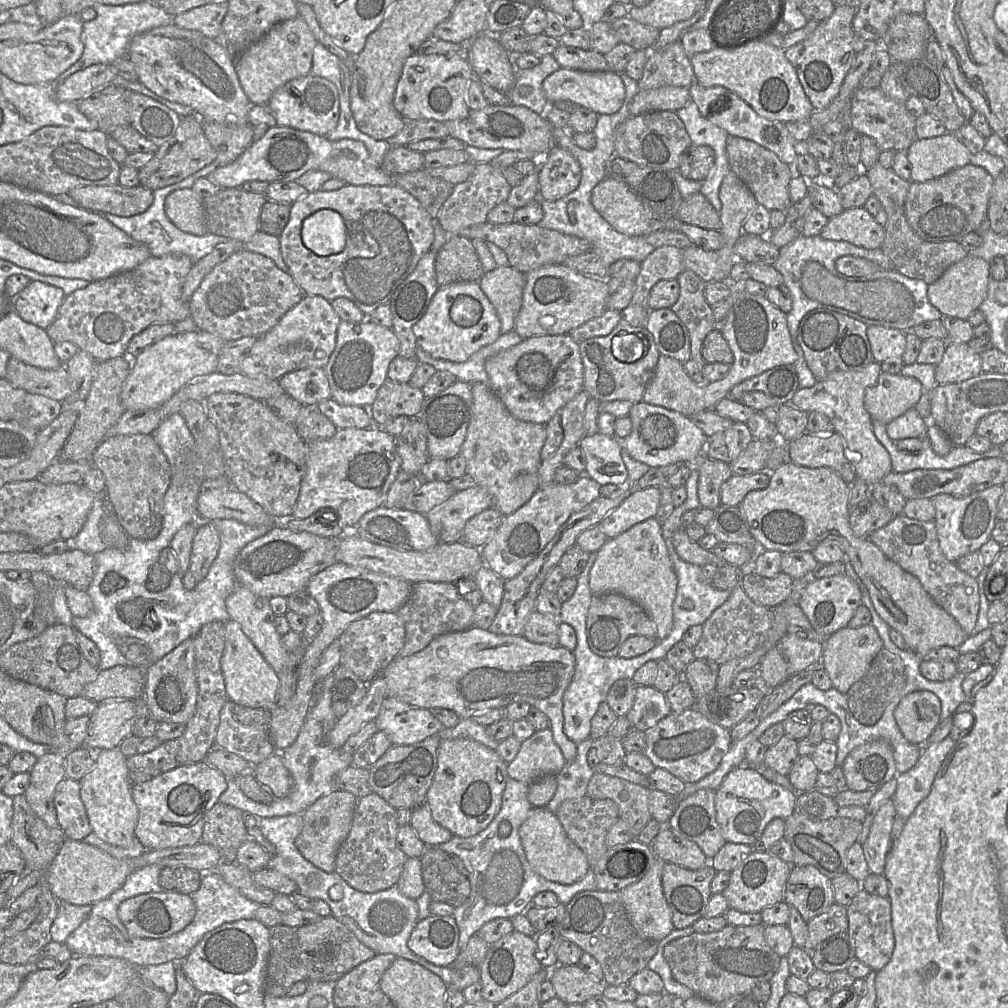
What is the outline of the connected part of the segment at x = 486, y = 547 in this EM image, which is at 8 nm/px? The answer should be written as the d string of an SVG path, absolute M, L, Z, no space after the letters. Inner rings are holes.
M580 475L572 484L552 483L540 487L526 504L504 518L500 527L480 548L484 563L504 581L517 576L537 558L573 514L600 497L600 487L587 475Z

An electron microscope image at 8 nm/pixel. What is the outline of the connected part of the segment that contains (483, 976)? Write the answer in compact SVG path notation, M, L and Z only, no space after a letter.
M512 931L489 946L485 959L479 966L483 1000L496 1005L524 987L544 967L536 958L535 937Z

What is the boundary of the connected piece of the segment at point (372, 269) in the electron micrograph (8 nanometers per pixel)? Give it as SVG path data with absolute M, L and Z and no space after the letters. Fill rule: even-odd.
M347 184L334 191L308 193L291 204L288 223L279 238L288 273L305 295L319 295L330 302L345 297L369 316L380 305L390 305L398 286L431 249L434 220L414 196L398 186ZM321 209L338 212L345 223L346 244L338 254L318 256L302 242L303 221Z

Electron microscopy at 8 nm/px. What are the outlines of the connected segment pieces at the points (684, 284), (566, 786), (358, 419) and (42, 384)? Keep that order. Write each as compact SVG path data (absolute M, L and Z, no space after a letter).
M684 270L677 281L680 294L670 309L688 329L691 359L703 368L706 362L702 356L702 344L707 334L715 329L712 306L704 295L706 283L691 270Z
M588 738L577 744L577 754L572 762L567 762L556 775L557 790L547 805L547 809L555 814L559 805L569 799L587 795L587 786L594 775L594 769L588 764L588 751L595 745L595 741Z
M333 398L320 402L316 407L338 429L369 428L374 425L370 411L367 408L354 405L341 405Z
M10 357L4 378L16 388L60 402L70 394L70 380L64 364L47 370Z

